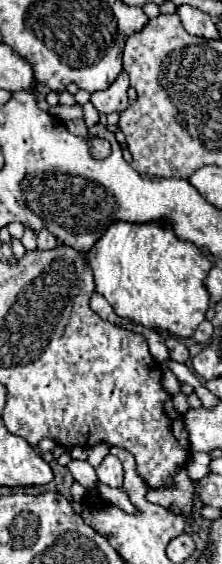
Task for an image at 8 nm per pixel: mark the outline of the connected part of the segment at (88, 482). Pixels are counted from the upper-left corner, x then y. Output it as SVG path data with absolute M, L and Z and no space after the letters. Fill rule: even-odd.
M70 460L68 470L72 472L74 480L80 482L82 486L86 486L88 490L94 490L96 488L96 482L98 482L96 472L94 472L94 468L86 460Z

